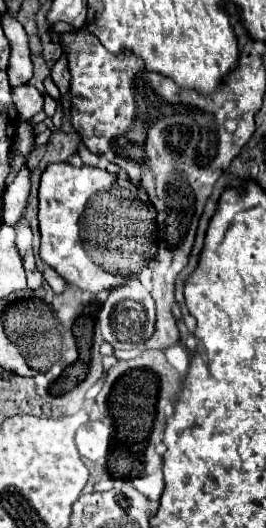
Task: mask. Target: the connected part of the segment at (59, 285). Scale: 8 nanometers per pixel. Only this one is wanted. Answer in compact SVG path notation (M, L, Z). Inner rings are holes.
M47 267L47 269L43 271L43 277L45 277L45 281L49 283L49 287L51 287L55 293L63 293L63 291L65 291L65 287L67 287L65 279L63 279L61 275L57 275L51 267Z

